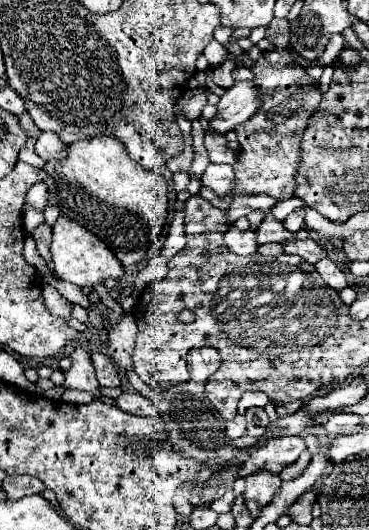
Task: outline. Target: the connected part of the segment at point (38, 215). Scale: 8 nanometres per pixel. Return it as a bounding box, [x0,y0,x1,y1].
[22,202,44,232]

